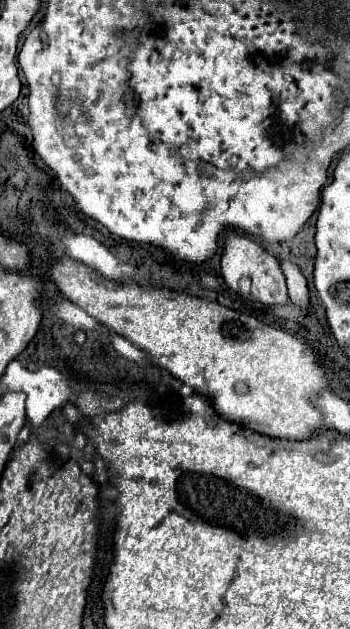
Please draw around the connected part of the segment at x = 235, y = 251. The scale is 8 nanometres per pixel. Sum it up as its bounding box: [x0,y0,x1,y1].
[221,232,289,306]

